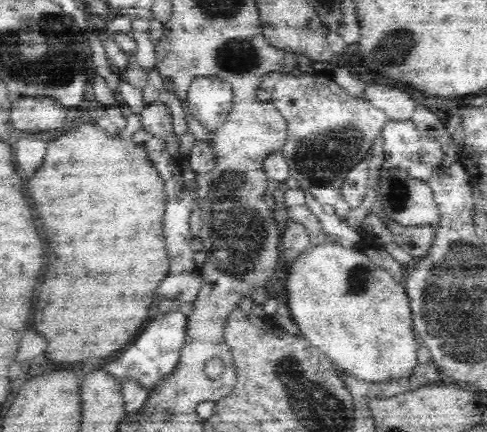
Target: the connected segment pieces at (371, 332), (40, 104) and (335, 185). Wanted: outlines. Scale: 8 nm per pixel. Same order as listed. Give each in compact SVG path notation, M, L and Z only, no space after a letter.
M325 244L316 246L312 250L308 250L290 270L290 280L288 280L288 307L292 311L294 322L298 325L300 336L306 338L308 344L312 344L314 348L318 348L322 354L326 354L338 366L338 373L352 376L353 378L360 379L365 383L371 385L382 384L385 382L396 381L402 382L408 378L414 378L414 372L417 370L418 363L418 345L414 337L414 329L412 329L413 319L411 318L411 307L409 306L409 295L407 294L405 284L398 284L394 278L370 261L370 258L357 250L350 250L348 247L339 246L338 244Z
M16 97L9 102L8 123L28 133L64 127L66 107L52 97Z
M270 73L261 88L270 93L269 103L280 111L287 122L286 140L281 153L288 163L290 176L294 176L300 188L313 194L321 205L330 204L336 215L346 219L351 206L342 199L342 182L354 165L369 156L375 136L383 130L388 121L384 113L368 100L362 101L348 95L329 73L303 73L300 77L294 77L290 73Z

